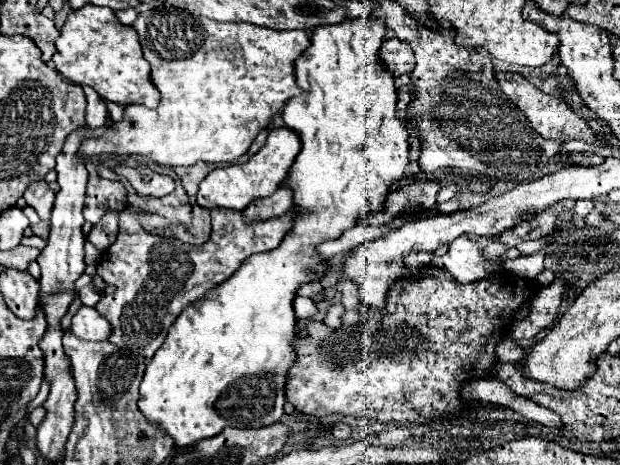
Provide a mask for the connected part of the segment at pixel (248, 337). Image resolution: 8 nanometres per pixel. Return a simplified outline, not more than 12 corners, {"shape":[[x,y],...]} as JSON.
{"shape":[[385,18],[313,28],[295,228],[171,324],[137,406],[177,448],[285,414],[315,246],[409,164]]}

